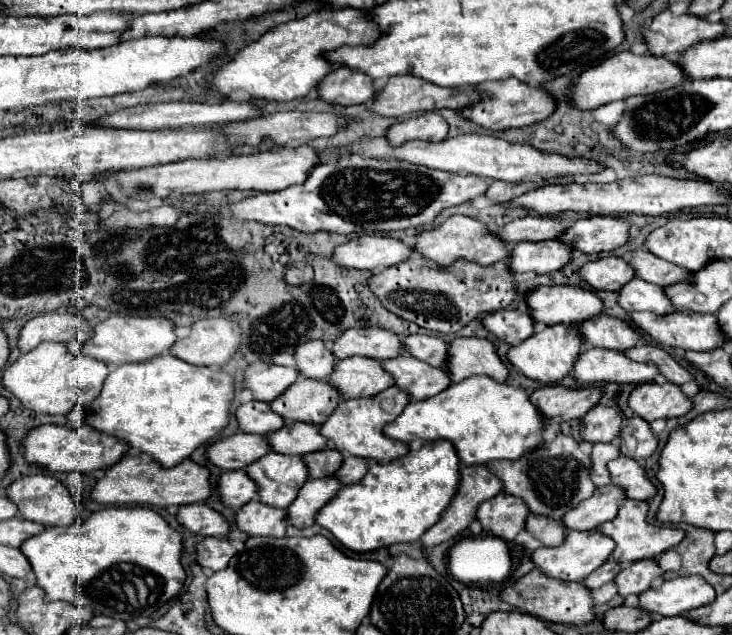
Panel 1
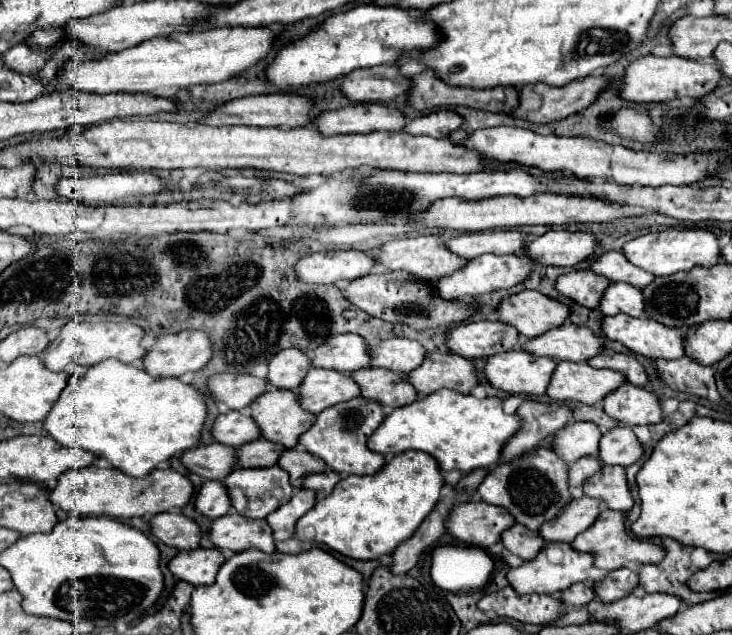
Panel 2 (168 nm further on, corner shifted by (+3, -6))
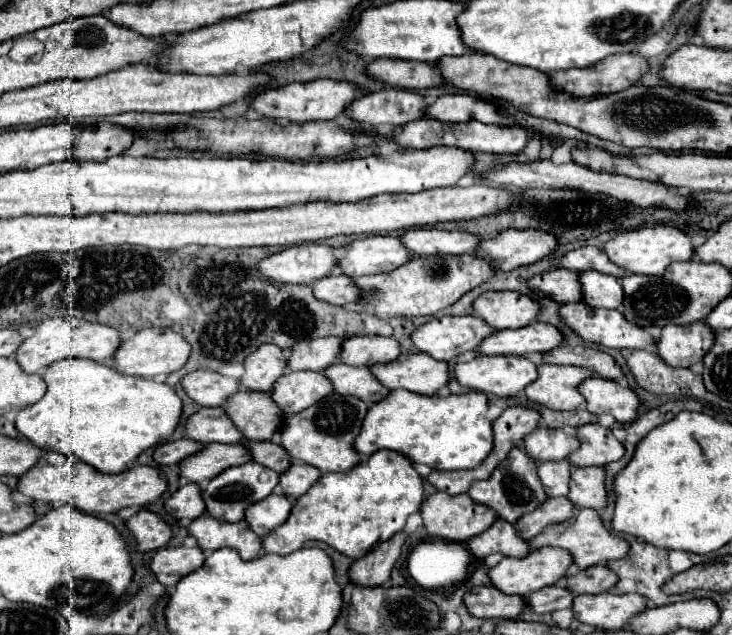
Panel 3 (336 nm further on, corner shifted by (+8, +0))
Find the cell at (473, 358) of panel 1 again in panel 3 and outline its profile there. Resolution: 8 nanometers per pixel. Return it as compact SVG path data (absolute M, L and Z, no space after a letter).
M403 352L397 360L389 362L389 364L381 364L381 366L371 366L369 368L375 376L377 382L381 382L385 388L395 390L395 388L405 388L417 394L437 394L445 384L447 384L447 364L439 362L435 358L429 358L429 354L411 354L411 352Z

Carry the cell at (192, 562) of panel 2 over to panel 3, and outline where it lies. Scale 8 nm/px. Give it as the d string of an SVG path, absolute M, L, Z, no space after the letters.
M161 548L155 552L155 556L149 562L151 572L157 576L157 580L167 588L173 590L175 584L185 576L197 570L205 560L205 554L195 548Z

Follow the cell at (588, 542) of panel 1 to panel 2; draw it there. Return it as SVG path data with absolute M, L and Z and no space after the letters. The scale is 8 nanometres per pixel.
M546 542L542 552L534 558L524 562L518 568L508 572L510 586L520 594L556 594L570 588L576 582L588 580L588 570L594 564L594 556L590 552L574 550L570 544L564 542Z

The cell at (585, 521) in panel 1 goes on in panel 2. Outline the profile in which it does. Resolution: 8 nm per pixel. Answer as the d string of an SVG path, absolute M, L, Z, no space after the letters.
M590 496L572 500L562 510L560 516L550 520L550 524L542 524L540 536L546 542L570 542L598 520L600 508L602 508L602 500L596 500Z

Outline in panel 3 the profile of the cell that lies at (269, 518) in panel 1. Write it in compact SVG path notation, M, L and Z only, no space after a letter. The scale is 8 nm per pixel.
M203 514L195 518L187 530L203 552L227 546L237 550L243 560L253 560L261 554L261 540L253 534L253 530L249 530L249 526L245 526L243 520L229 524L217 522L215 518L209 518L209 514Z

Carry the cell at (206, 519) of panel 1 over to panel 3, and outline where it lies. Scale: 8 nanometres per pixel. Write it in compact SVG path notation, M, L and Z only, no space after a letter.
M139 510L125 522L127 530L137 542L139 552L153 552L165 548L171 540L171 528L153 512Z

